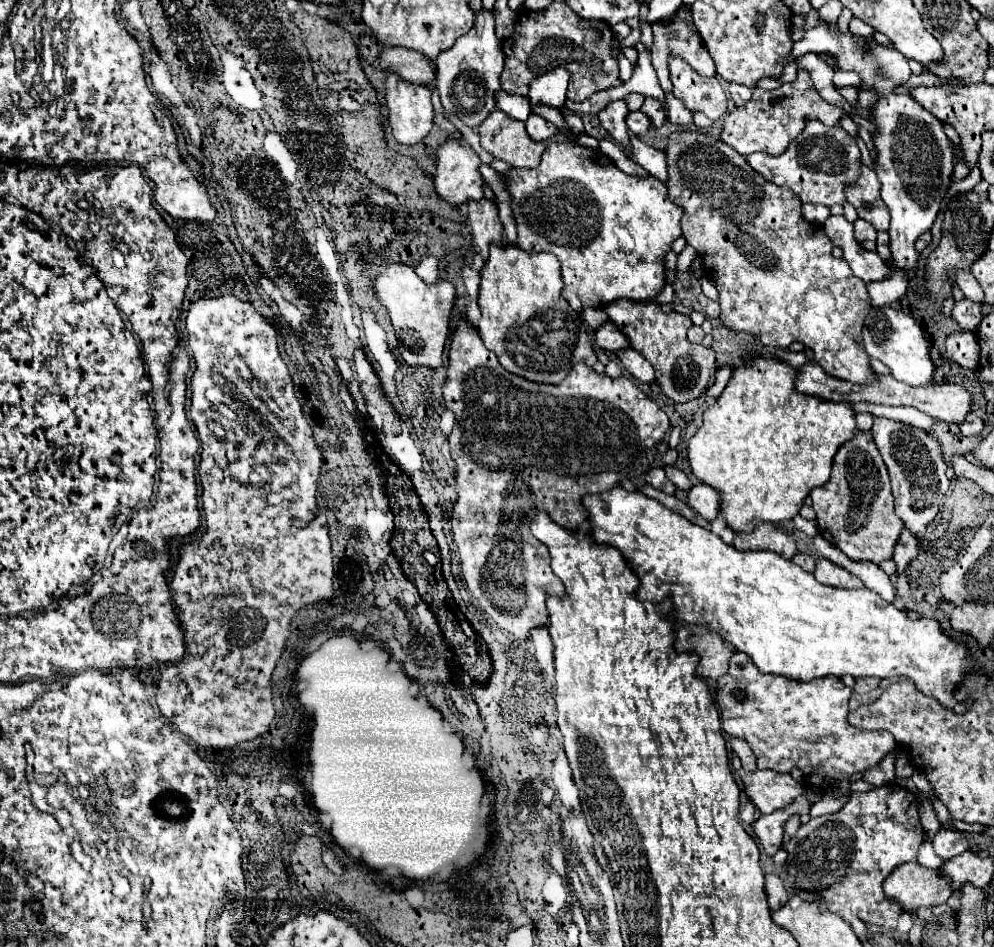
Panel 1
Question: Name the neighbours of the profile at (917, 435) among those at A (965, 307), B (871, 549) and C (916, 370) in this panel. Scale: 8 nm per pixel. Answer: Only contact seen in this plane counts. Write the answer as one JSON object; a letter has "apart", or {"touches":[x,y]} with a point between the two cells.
{"A":"apart","B":{"touches":[888,478]},"C":"apart"}

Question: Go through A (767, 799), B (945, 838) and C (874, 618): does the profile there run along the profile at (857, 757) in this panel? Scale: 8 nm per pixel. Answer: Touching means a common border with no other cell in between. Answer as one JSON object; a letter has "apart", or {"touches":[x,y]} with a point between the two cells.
{"A":{"touches":[774,770]},"B":"apart","C":{"touches":[780,675]}}

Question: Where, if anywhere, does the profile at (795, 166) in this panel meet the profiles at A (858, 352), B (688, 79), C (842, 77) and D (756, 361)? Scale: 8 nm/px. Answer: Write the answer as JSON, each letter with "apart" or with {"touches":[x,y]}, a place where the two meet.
{"A":{"touches":[771,182]},"B":"apart","C":"apart","D":"apart"}

